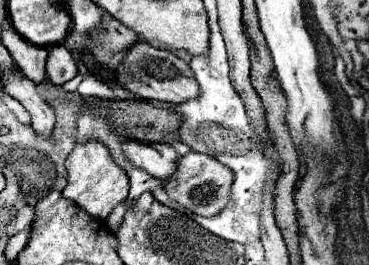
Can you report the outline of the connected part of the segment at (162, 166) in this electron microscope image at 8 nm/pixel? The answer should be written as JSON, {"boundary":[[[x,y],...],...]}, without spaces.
{"boundary":[[[127,139],[121,143],[121,149],[123,149],[123,155],[135,167],[147,171],[151,177],[157,177],[157,179],[167,179],[175,171],[175,161],[179,157],[165,143],[145,143],[145,141]]]}

